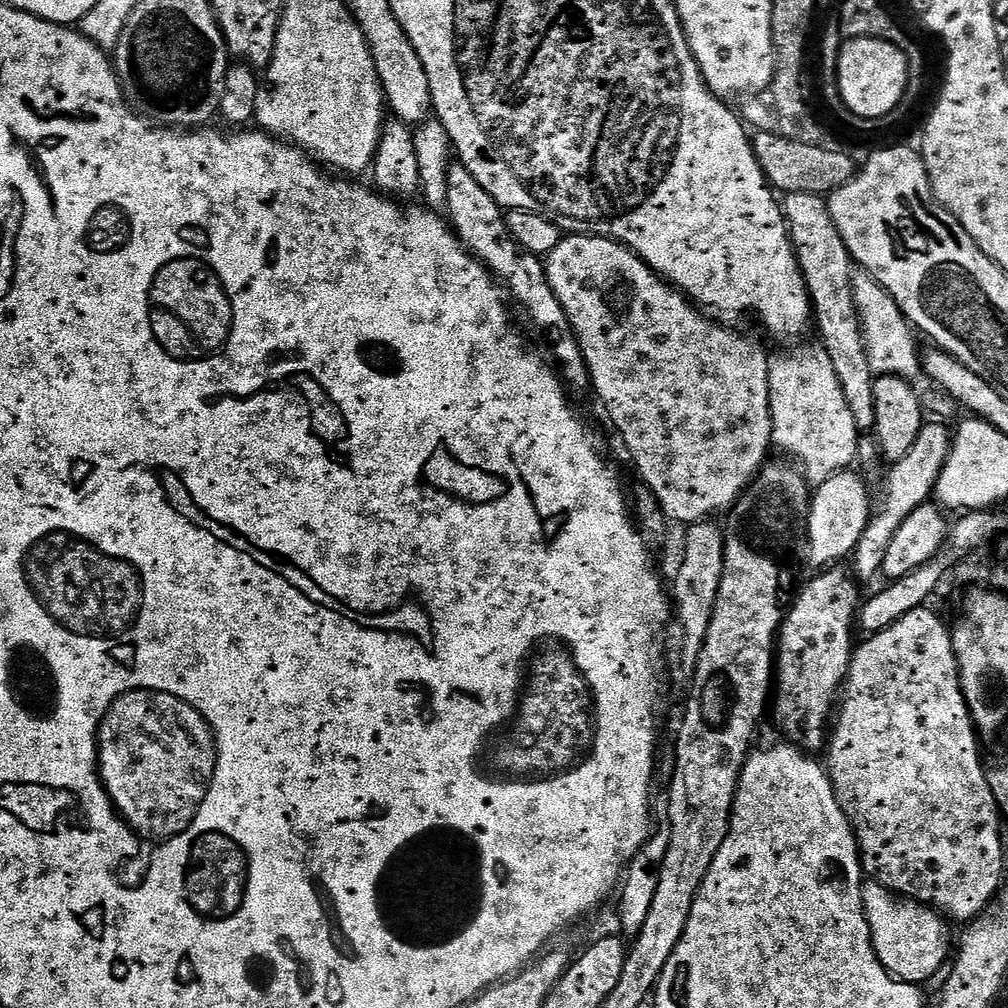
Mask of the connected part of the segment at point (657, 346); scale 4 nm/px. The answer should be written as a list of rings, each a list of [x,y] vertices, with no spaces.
[[[565,235],[554,246],[554,250],[546,257],[548,281],[558,298],[558,302],[566,310],[566,318],[570,331],[580,341],[580,349],[584,355],[584,364],[590,370],[592,388],[600,395],[608,416],[614,427],[620,431],[626,447],[632,451],[632,460],[640,471],[643,487],[649,488],[656,496],[660,509],[669,521],[677,520],[683,526],[691,526],[716,518],[719,512],[727,513],[735,509],[736,501],[743,496],[749,484],[760,475],[761,468],[769,459],[768,448],[773,447],[771,436],[770,412],[770,374],[768,373],[769,353],[764,353],[760,344],[755,344],[748,336],[740,332],[731,332],[723,328],[715,319],[709,318],[697,308],[683,292],[660,279],[636,253],[624,247],[617,240],[607,240],[601,236]]]

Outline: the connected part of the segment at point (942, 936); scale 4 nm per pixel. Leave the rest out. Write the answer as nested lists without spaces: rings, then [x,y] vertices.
[[[875,882],[863,885],[862,902],[874,950],[884,969],[897,980],[906,984],[923,985],[924,981],[930,978],[930,974],[934,974],[934,970],[938,970],[938,966],[942,966],[949,959],[948,928],[943,924],[945,921],[931,907],[901,898],[889,888],[883,888]]]

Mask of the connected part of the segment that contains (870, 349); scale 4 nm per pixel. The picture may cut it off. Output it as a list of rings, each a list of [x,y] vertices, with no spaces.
[[[871,278],[853,281],[856,314],[859,316],[860,329],[867,361],[875,375],[896,376],[905,380],[914,380],[922,370],[920,351],[914,344],[915,333],[908,320],[893,298],[880,284]]]

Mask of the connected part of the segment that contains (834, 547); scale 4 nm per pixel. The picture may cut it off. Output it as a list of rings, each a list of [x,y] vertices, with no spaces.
[[[852,470],[836,472],[821,484],[815,485],[810,496],[806,521],[808,564],[810,567],[816,568],[812,570],[823,570],[829,566],[839,565],[843,561],[840,560],[843,556],[844,559],[851,557],[852,553],[856,551],[856,543],[860,541],[860,535],[864,533],[868,525],[868,517],[874,511],[874,504],[868,501],[867,486],[869,487]]]

